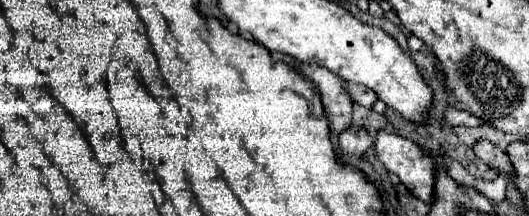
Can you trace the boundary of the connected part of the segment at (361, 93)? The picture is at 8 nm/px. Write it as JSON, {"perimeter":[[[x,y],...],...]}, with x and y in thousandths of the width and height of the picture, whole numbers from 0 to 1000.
{"perimeter":[[[654,389],[654,417],[662,426],[662,444],[677,481],[696,491],[696,500],[703,500],[711,481],[711,463],[715,463],[715,435],[707,417],[699,417],[696,398],[684,398],[684,389]]]}

